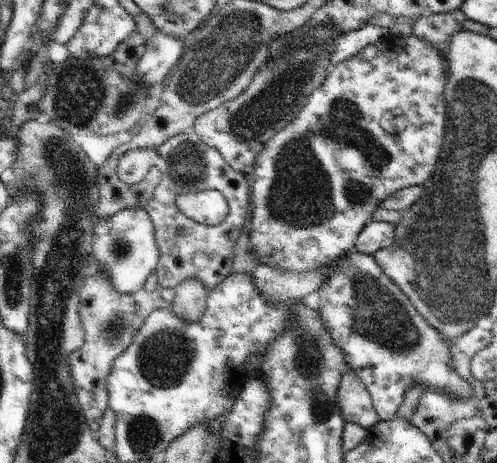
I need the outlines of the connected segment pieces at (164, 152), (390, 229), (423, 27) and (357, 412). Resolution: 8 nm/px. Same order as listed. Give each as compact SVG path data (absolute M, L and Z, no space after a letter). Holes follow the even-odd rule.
M192 130L173 136L168 142L164 142L160 148L156 148L156 150L129 150L125 152L124 156L118 160L116 166L117 176L126 184L134 184L140 182L152 166L157 167L161 172L160 186L156 188L154 200L145 208L154 225L155 241L160 251L159 261L155 268L158 276L156 285L160 285L163 288L176 289L184 280L196 278L196 280L205 283L206 292L212 292L220 282L224 282L224 278L232 273L235 246L237 245L238 238L242 236L242 229L244 228L244 224L246 224L248 206L251 203L251 186L248 185L245 175L236 172L236 170L222 158L222 154L220 154L216 148L210 148L210 146L204 144L204 142L200 140L200 137L196 136ZM199 180L204 180L204 182L206 182L206 180L232 180L232 192L230 192L230 194L226 192L226 196L230 196L230 198L228 198L230 212L228 212L224 221L218 225L209 226L197 223L195 220L182 214L178 206L176 206L176 198L178 198L178 195L187 192L183 184L193 186L194 182L198 182Z
M369 221L356 237L354 250L373 255L386 248L394 240L396 226L384 221Z
M438 13L429 17L416 19L413 32L416 38L424 40L426 44L432 44L438 48L440 54L446 58L446 74L450 74L450 50L449 38L456 32L466 32L461 24L462 20L457 20L457 13Z
M352 370L344 371L338 389L338 408L344 420L369 429L379 421L370 392Z

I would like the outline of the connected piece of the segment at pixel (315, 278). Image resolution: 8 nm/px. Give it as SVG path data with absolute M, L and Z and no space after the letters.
M258 264L251 272L258 292L266 304L282 304L301 299L326 284L326 274L319 271L290 272L274 266Z

